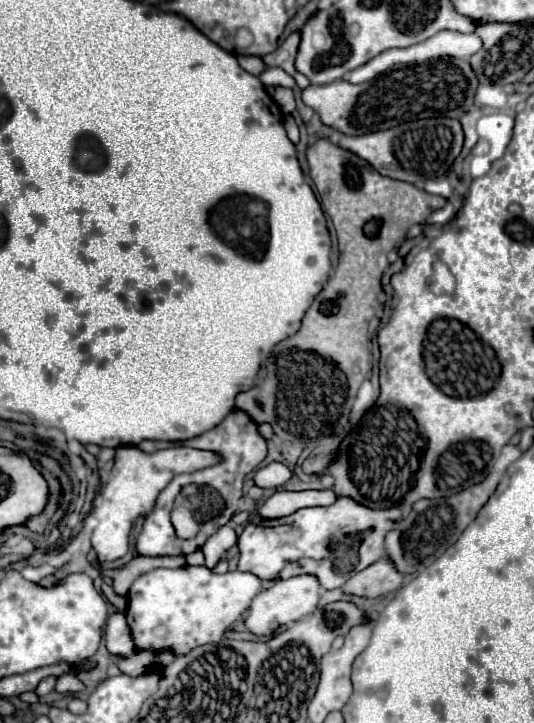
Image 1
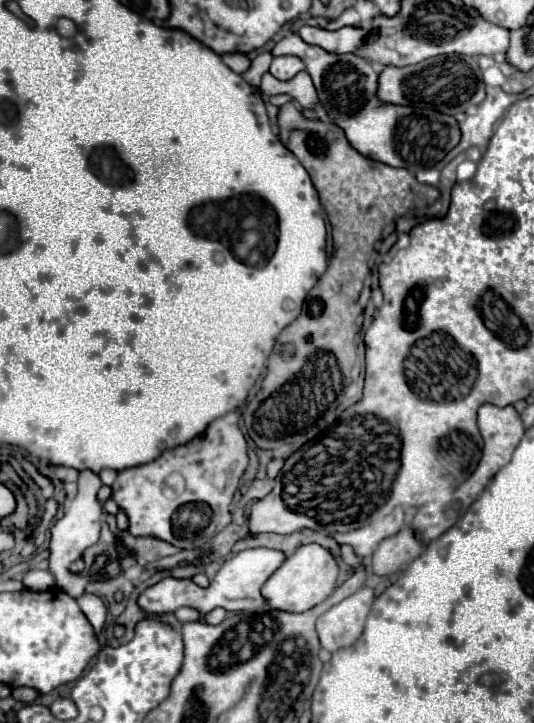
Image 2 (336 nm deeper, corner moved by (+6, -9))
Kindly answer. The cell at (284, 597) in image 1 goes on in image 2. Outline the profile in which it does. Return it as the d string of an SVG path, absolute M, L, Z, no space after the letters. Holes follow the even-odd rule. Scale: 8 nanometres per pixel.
M315 543L303 545L291 557L287 557L287 561L267 579L267 583L261 589L261 595L273 609L287 613L303 613L325 601L333 593L337 573L339 567L329 551L325 551L321 545Z

